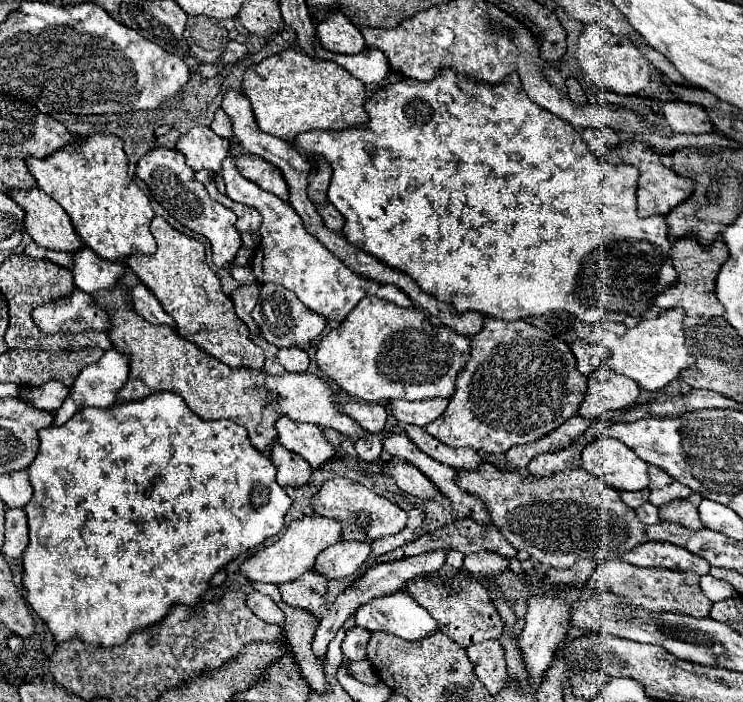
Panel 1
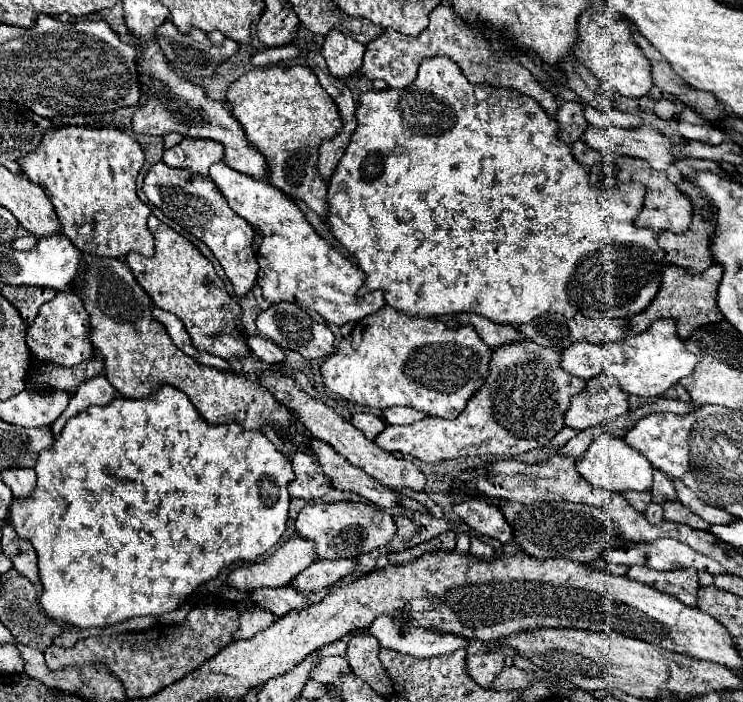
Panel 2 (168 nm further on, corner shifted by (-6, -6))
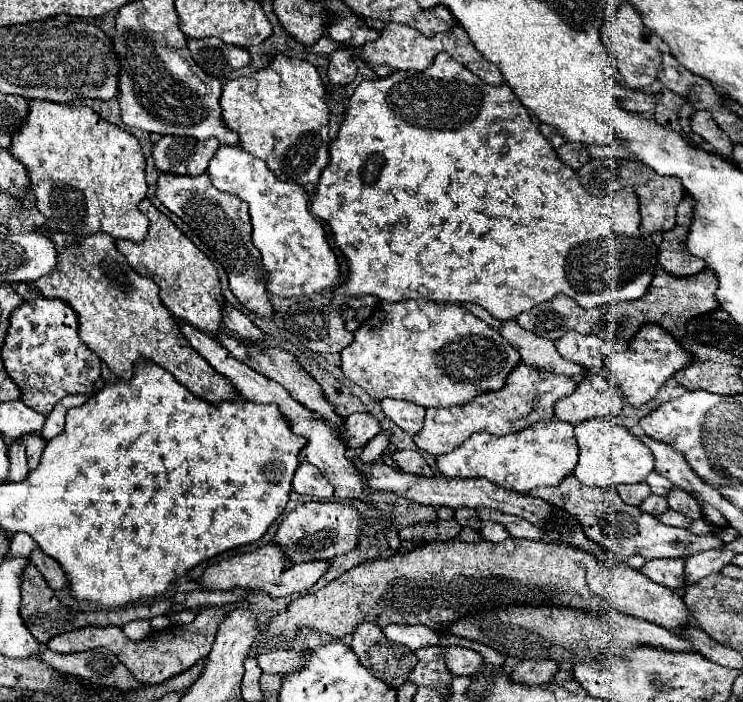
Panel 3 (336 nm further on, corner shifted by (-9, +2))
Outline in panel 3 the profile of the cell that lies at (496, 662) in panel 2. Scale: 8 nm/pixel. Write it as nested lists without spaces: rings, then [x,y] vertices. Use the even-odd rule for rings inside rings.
[[[447,647],[447,669],[453,675],[475,675],[483,667],[483,657],[465,647]]]

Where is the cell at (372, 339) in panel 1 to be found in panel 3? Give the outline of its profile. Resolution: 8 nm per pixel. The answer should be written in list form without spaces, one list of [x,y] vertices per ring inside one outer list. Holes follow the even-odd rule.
[[[411,299],[411,301],[399,301],[399,303],[389,303],[389,301],[379,301],[373,309],[373,315],[363,321],[363,325],[355,331],[355,339],[351,345],[347,345],[341,351],[341,369],[345,373],[347,379],[351,379],[353,383],[361,385],[375,401],[383,399],[383,397],[393,397],[393,399],[405,399],[405,401],[413,401],[415,405],[421,407],[457,407],[457,405],[465,405],[467,401],[471,401],[475,395],[481,395],[485,391],[497,391],[503,387],[505,377],[511,373],[511,369],[519,363],[519,353],[495,331],[491,329],[485,321],[481,321],[479,317],[475,317],[471,311],[467,311],[461,305],[439,305],[439,303],[431,303],[431,301],[423,301],[423,299]]]

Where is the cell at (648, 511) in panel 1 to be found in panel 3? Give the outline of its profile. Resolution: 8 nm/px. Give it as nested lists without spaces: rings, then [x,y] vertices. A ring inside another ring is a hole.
[[[649,495],[649,497],[643,501],[643,505],[641,505],[639,509],[641,509],[643,513],[649,513],[649,515],[659,515],[659,513],[667,511],[667,509],[669,509],[669,505],[667,505],[665,497],[659,497],[659,495]]]

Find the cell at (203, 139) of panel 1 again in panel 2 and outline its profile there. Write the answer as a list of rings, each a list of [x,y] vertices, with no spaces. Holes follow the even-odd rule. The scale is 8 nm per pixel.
[[[184,137],[178,145],[164,151],[162,161],[176,169],[192,169],[198,175],[208,175],[208,167],[222,161],[222,157],[224,149],[220,143]]]

